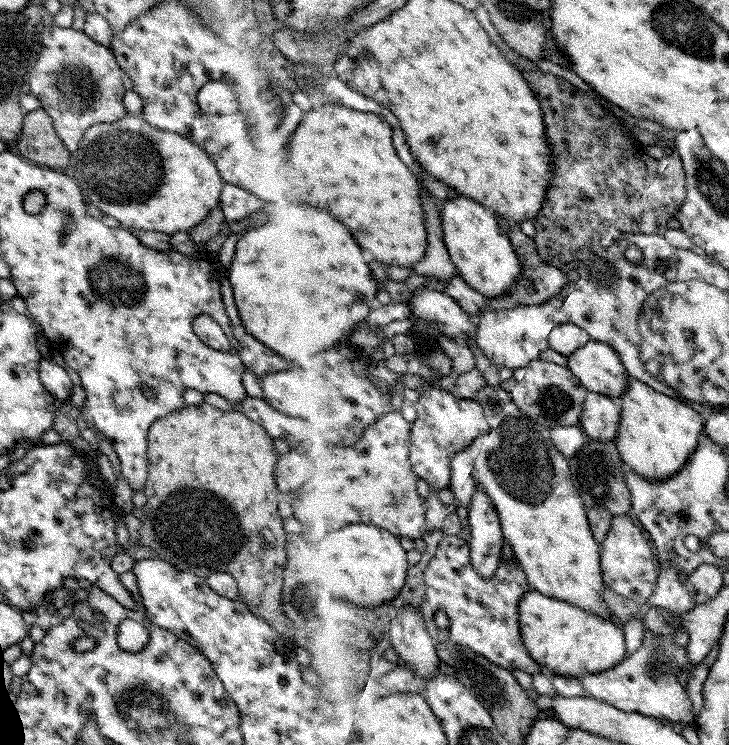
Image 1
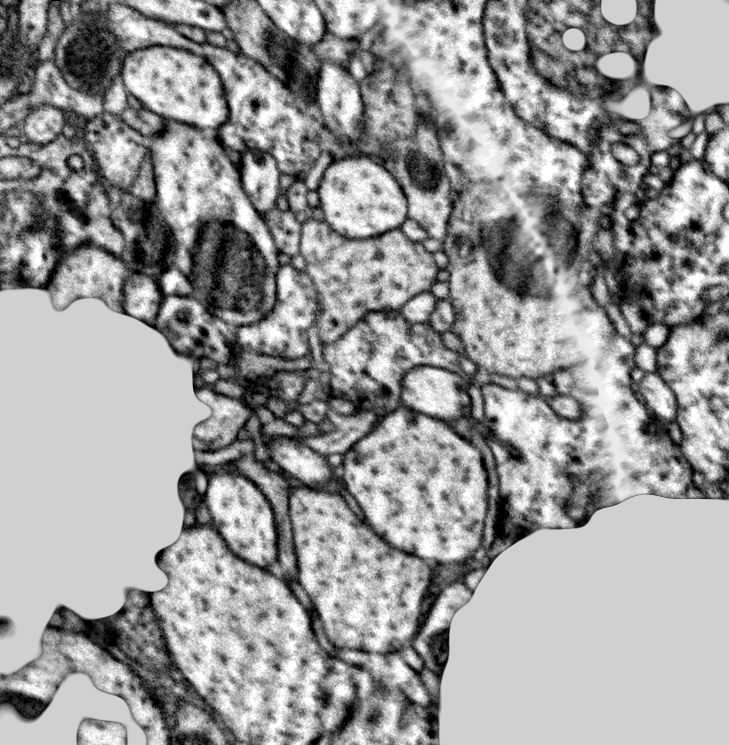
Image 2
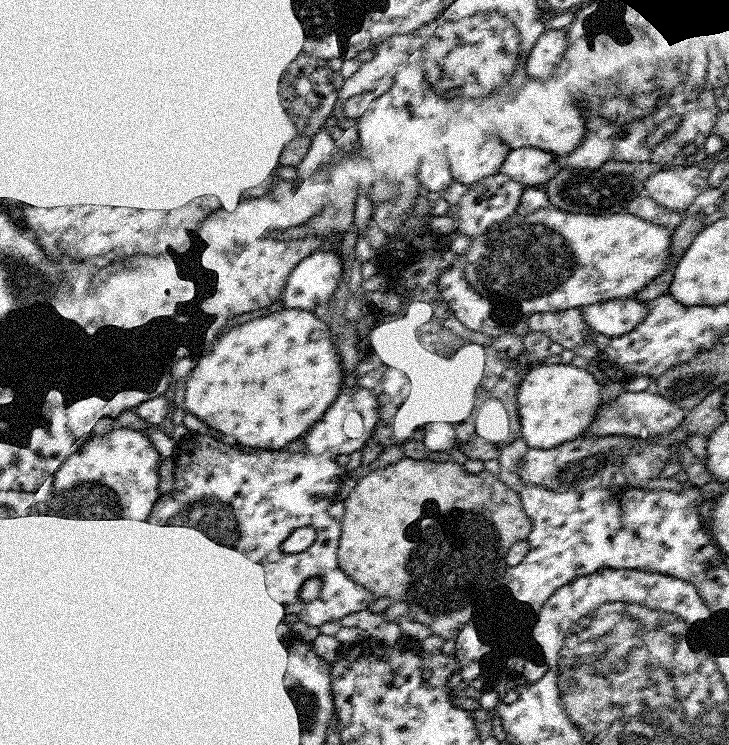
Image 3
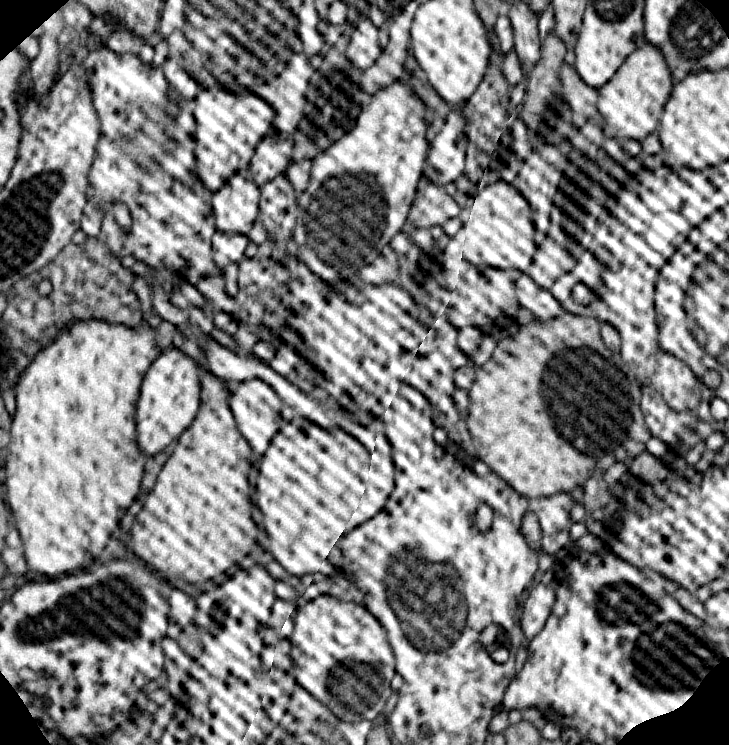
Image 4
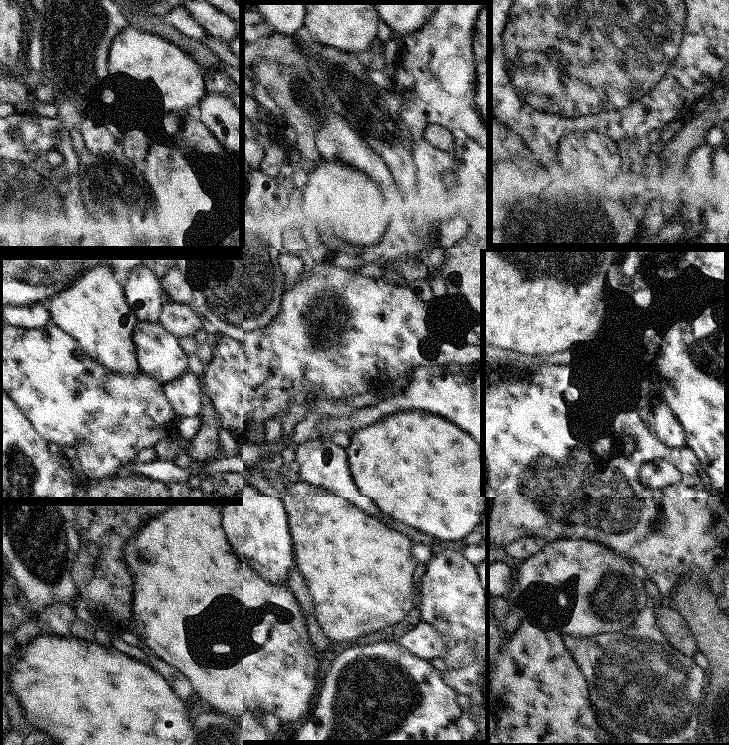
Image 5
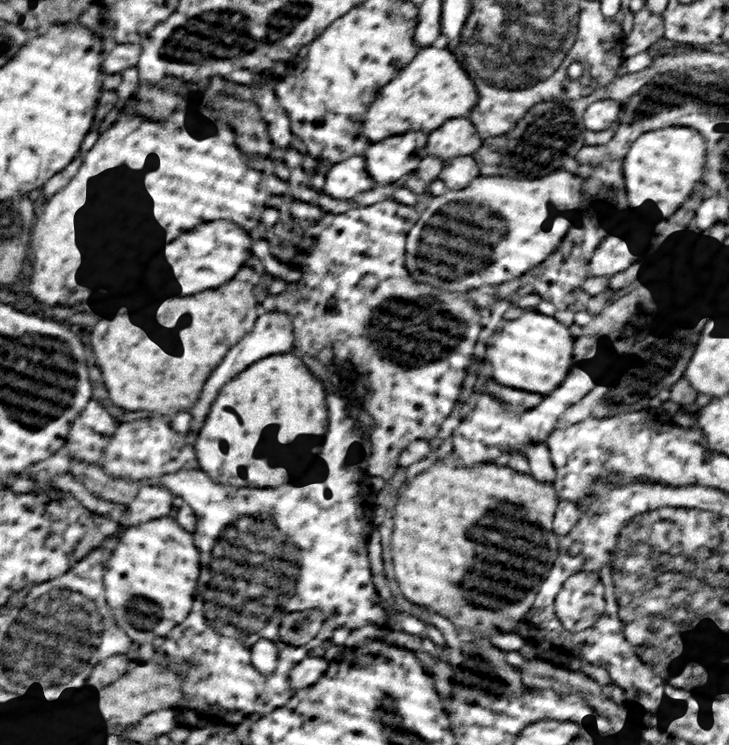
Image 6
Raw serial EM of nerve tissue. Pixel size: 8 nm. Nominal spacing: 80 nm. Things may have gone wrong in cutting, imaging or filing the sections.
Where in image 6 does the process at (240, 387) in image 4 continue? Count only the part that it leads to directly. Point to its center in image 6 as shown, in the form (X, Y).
(272, 333)

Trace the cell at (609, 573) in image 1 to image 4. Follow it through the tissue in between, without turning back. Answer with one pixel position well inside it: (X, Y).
(363, 49)

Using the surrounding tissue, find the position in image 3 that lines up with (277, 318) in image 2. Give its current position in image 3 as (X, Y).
(468, 291)

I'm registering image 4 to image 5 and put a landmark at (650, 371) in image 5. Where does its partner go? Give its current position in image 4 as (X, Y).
(561, 564)

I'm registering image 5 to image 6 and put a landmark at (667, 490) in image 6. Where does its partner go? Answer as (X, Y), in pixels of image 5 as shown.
(475, 74)

